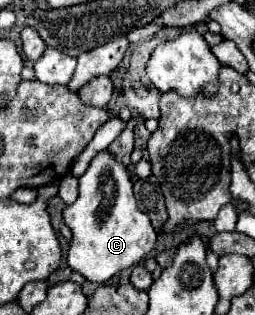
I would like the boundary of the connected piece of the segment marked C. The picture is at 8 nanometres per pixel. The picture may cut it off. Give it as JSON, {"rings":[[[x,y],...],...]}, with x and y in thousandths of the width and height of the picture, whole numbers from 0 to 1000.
{"rings":[[[408,473],[361,505],[337,549],[306,568],[306,625],[290,644],[259,651],[259,663],[243,676],[251,708],[275,721],[275,733],[290,746],[290,759],[275,771],[275,797],[267,797],[267,841],[290,860],[322,867],[361,898],[408,898],[463,860],[533,841],[596,797],[596,784],[612,771],[612,733],[596,727],[588,695],[541,670],[518,594],[525,594],[525,581],[518,581],[502,524],[463,511],[439,479]]]}

